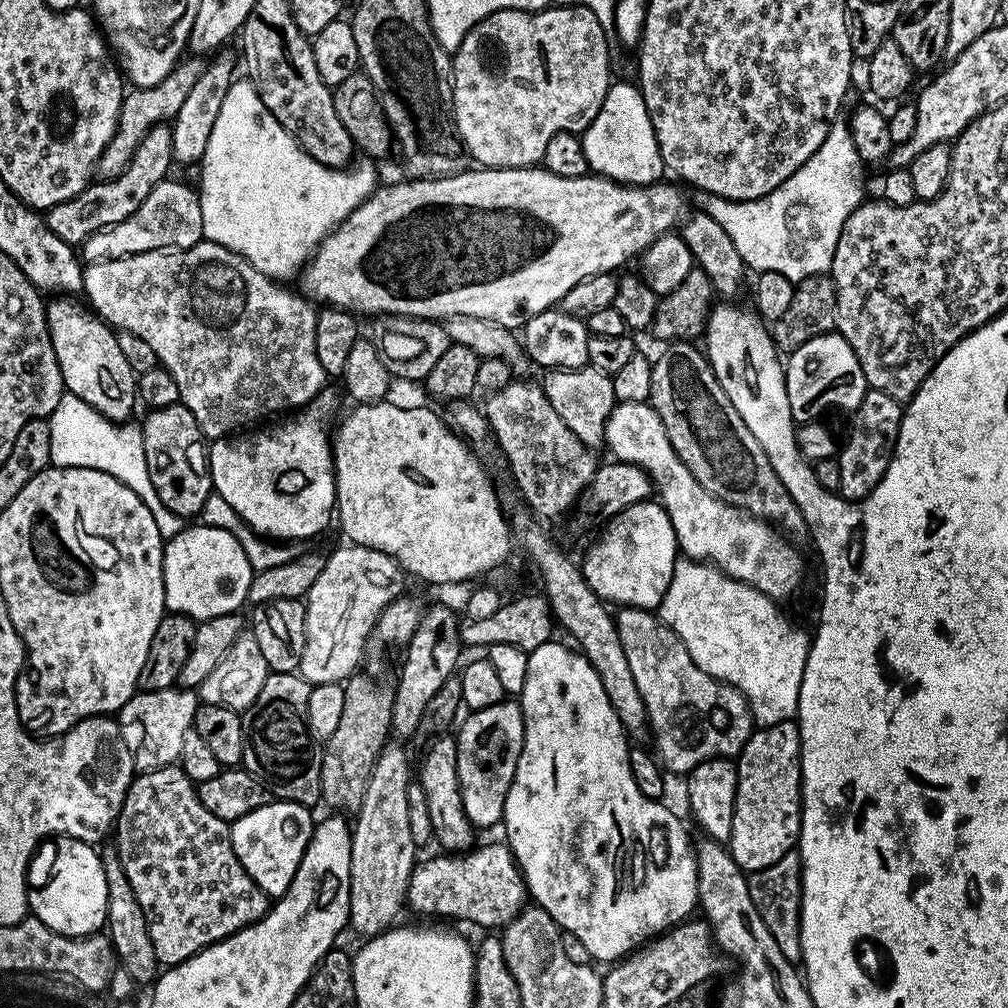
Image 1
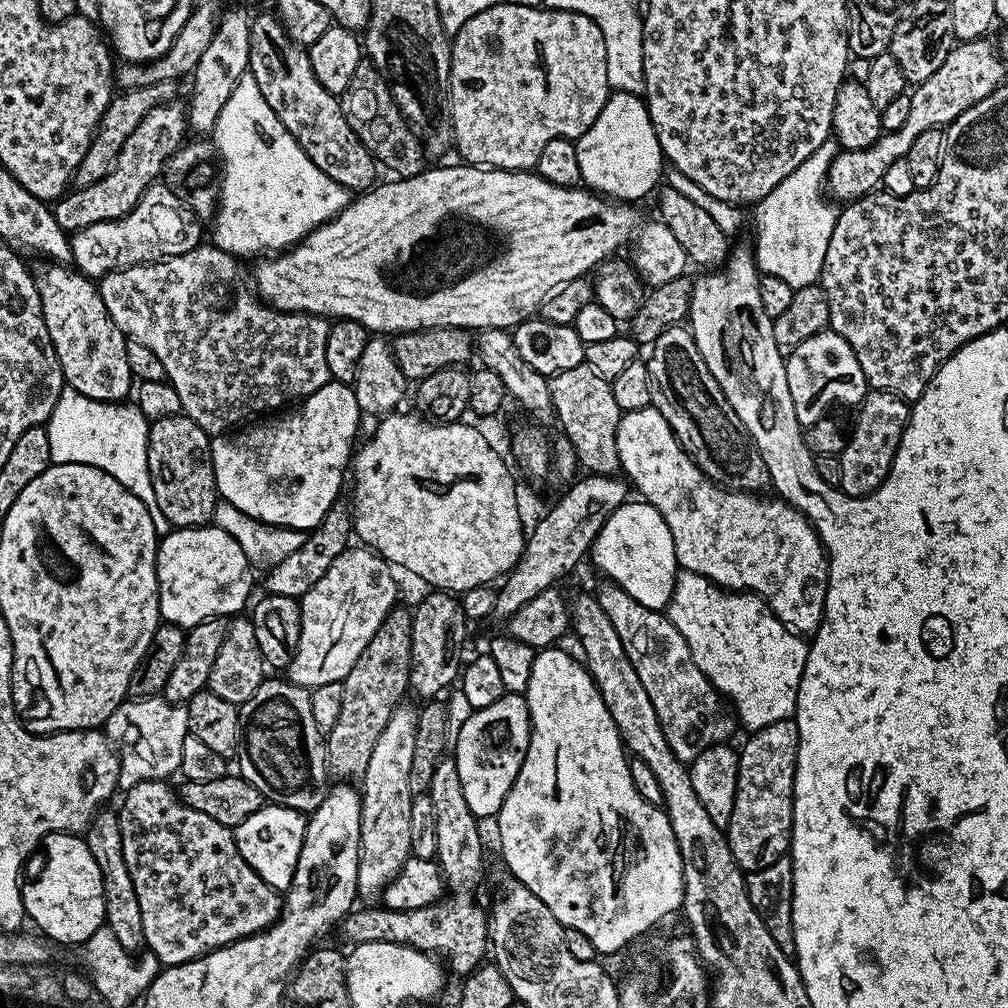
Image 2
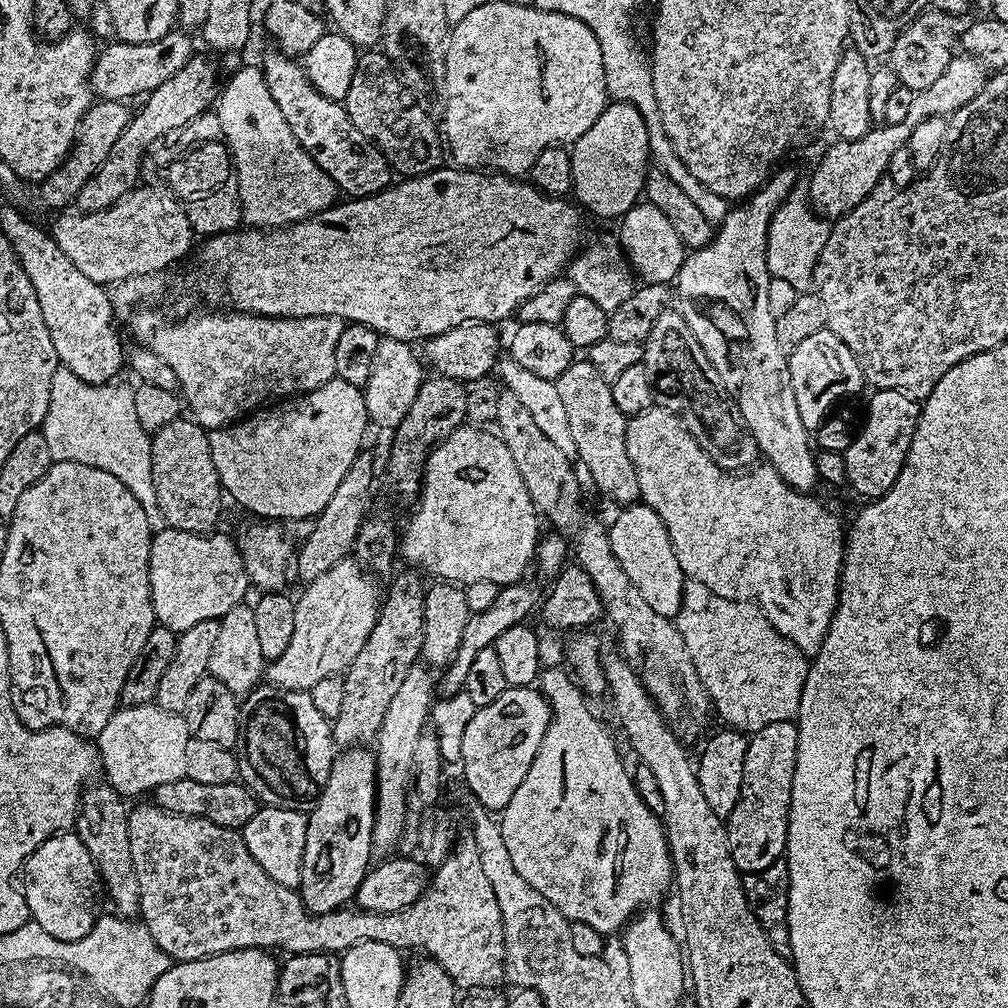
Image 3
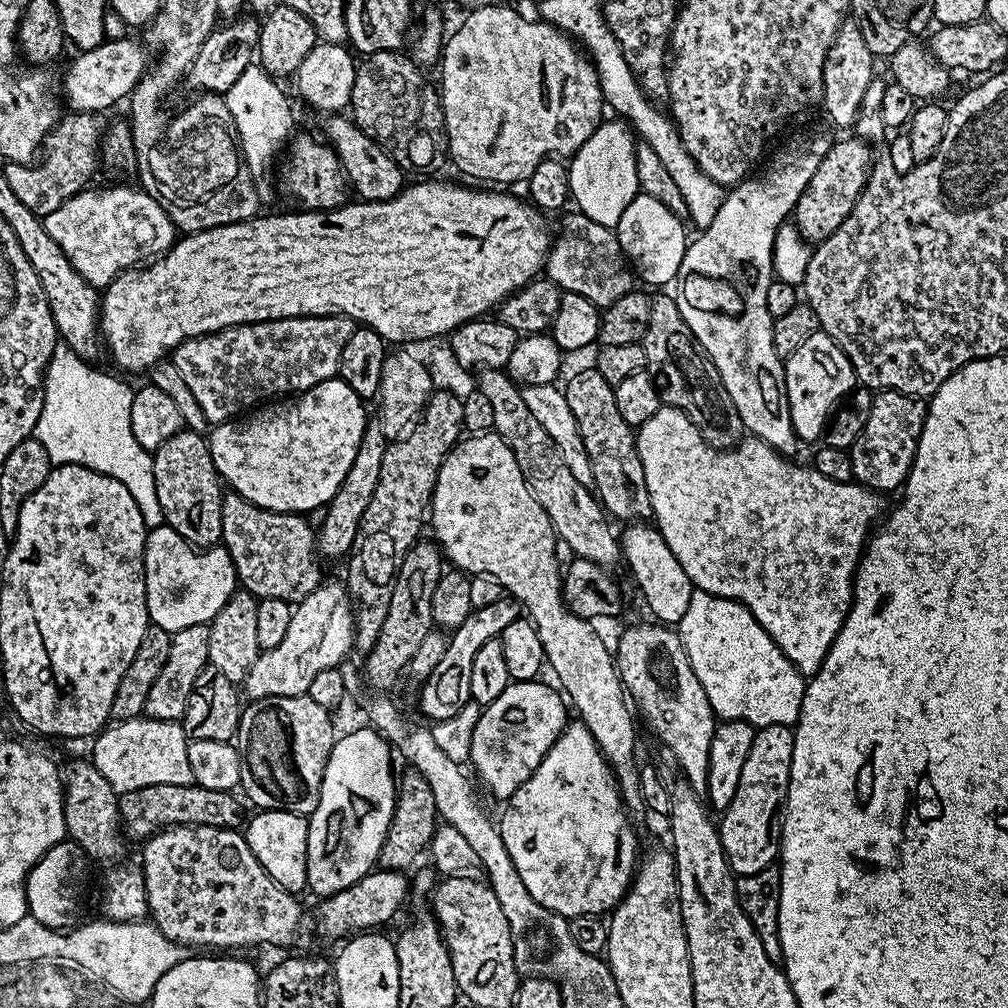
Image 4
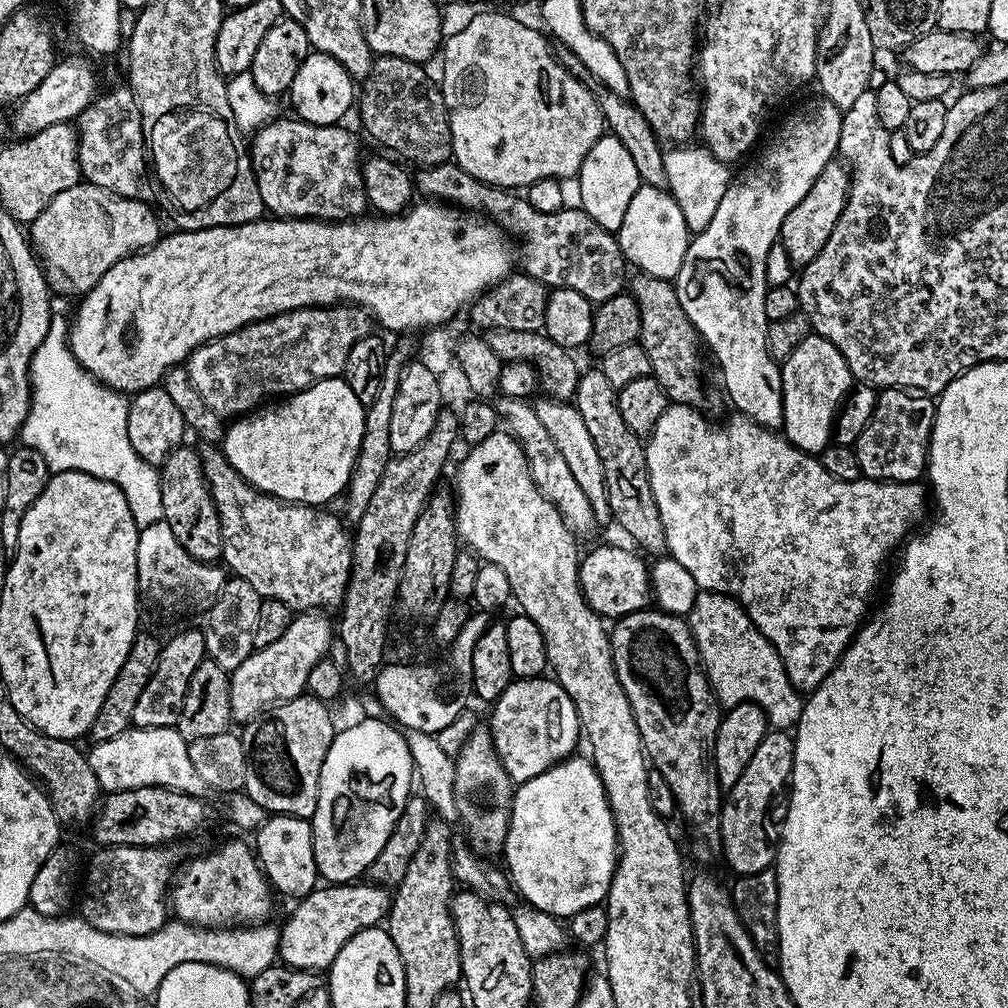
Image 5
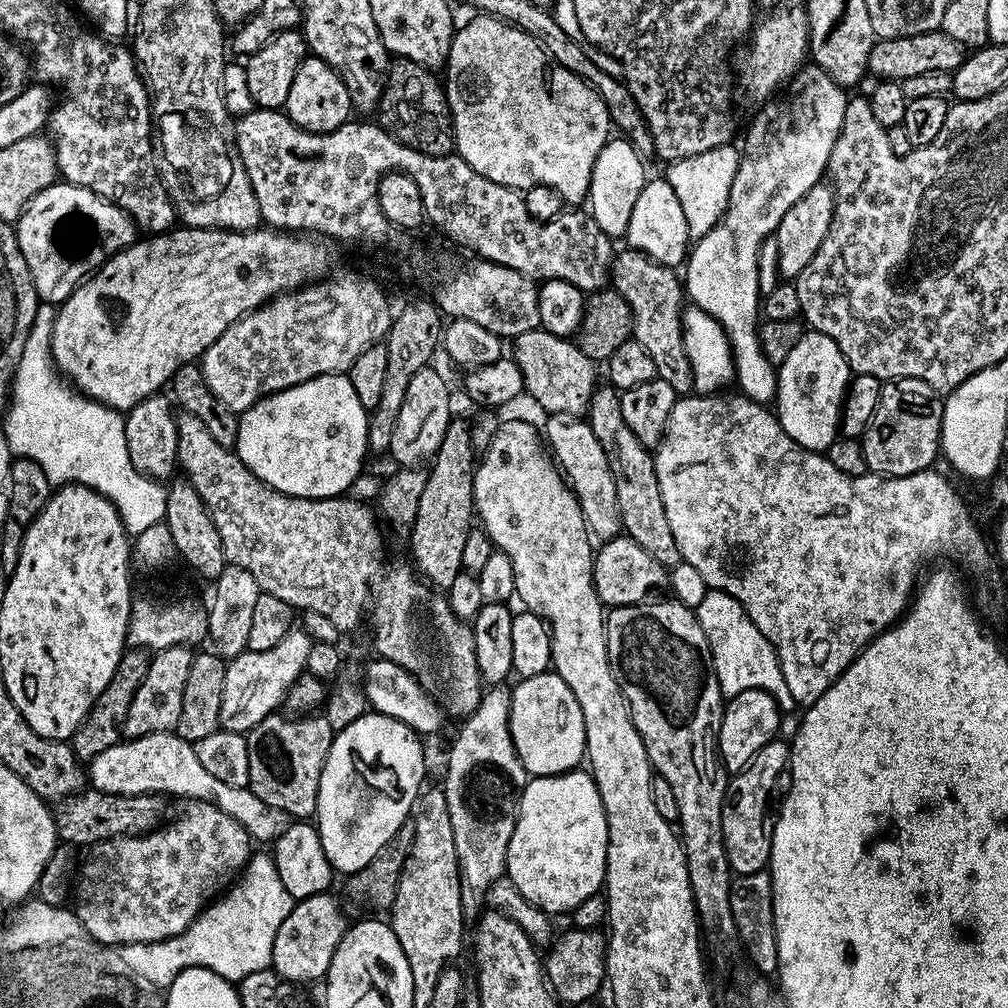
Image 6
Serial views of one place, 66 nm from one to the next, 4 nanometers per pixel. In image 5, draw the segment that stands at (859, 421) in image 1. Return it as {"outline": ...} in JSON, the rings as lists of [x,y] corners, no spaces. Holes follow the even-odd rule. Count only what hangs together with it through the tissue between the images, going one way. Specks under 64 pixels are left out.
{"outline":[[[886,388],[877,395],[874,414],[862,430],[854,445],[858,454],[858,466],[862,466],[862,477],[866,480],[893,480],[916,482],[925,475],[928,463],[928,443],[936,417],[936,400],[931,395],[907,388]]]}

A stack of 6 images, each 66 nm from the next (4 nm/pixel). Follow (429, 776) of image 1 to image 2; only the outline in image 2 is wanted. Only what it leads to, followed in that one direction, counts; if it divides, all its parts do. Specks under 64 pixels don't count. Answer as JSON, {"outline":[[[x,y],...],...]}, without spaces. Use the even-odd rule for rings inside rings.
{"outline":[[[445,754],[441,756],[438,766],[434,766],[434,778],[430,778],[427,795],[433,800],[433,813],[436,816],[437,850],[435,859],[440,865],[444,883],[450,894],[445,895],[443,899],[435,904],[419,908],[418,910],[410,910],[409,912],[405,908],[394,909],[383,906],[372,908],[376,906],[364,906],[364,909],[362,909],[357,907],[340,921],[338,932],[341,932],[349,940],[349,945],[352,946],[385,940],[395,944],[409,944],[411,948],[416,948],[420,952],[429,954],[436,954],[436,951],[440,951],[441,954],[439,953],[439,955],[443,957],[446,964],[446,959],[448,959],[449,965],[447,964],[447,967],[449,969],[452,967],[457,972],[457,977],[463,978],[469,972],[473,972],[479,964],[485,963],[486,957],[489,955],[490,916],[487,911],[483,912],[476,905],[475,888],[480,884],[480,871],[484,868],[484,840],[480,837],[479,826],[476,825],[479,824],[478,818],[470,810],[470,805],[466,803],[462,778],[458,778],[458,766],[456,765],[455,755]]]}

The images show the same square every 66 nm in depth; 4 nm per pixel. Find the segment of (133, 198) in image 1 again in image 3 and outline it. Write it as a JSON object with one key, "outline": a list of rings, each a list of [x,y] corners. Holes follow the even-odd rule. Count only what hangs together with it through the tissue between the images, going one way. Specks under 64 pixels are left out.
{"outline":[[[200,54],[193,55],[191,60],[174,74],[174,78],[166,78],[162,86],[143,97],[144,105],[140,113],[129,119],[126,130],[118,134],[118,142],[114,142],[114,150],[102,162],[102,166],[92,175],[90,182],[78,190],[74,204],[81,212],[104,212],[114,207],[123,196],[128,195],[137,187],[140,176],[140,155],[151,146],[155,140],[163,138],[167,132],[179,133],[192,120],[197,119],[209,111],[210,105],[217,99],[218,84],[216,88],[216,68]]]}

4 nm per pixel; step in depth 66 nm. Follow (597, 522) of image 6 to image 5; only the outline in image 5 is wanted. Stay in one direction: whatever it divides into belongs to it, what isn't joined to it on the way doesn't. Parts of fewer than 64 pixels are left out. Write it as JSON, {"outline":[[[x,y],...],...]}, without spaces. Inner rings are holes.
{"outline":[[[551,398],[543,399],[537,399],[534,404],[538,422],[546,426],[550,438],[554,438],[554,446],[558,446],[562,458],[566,458],[566,466],[570,466],[570,474],[574,474],[578,486],[582,486],[582,494],[586,494],[586,499],[594,510],[597,525],[604,526],[604,523],[612,520],[612,511],[606,490],[606,474],[602,470],[602,458],[598,458],[598,446],[594,446],[594,438],[590,438],[590,433],[586,430],[586,422],[582,422],[582,414],[578,414],[575,403]]]}

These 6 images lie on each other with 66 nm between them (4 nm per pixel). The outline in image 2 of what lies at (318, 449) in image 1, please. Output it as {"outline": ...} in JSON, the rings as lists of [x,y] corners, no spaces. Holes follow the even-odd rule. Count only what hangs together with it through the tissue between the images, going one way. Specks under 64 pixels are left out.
{"outline":[[[329,379],[327,384],[314,390],[314,394],[303,397],[299,404],[300,408],[293,412],[285,411],[283,414],[261,419],[264,420],[261,424],[256,424],[245,432],[232,430],[227,434],[217,435],[210,444],[212,469],[221,501],[232,503],[242,513],[264,524],[278,528],[311,530],[319,526],[323,516],[338,500],[344,480],[346,484],[346,473],[354,455],[356,431],[360,428],[362,413],[355,387],[334,379]]]}

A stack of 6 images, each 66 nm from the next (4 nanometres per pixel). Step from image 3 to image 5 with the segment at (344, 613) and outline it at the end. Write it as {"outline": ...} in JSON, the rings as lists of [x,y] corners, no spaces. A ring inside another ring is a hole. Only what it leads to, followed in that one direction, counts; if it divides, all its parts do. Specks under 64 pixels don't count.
{"outline":[[[324,614],[293,615],[290,626],[278,642],[270,646],[257,648],[230,673],[230,710],[233,721],[247,722],[259,716],[266,708],[282,700],[293,700],[308,687],[310,670],[319,660],[329,655],[334,637],[334,624]],[[240,720],[240,721],[239,721]]]}

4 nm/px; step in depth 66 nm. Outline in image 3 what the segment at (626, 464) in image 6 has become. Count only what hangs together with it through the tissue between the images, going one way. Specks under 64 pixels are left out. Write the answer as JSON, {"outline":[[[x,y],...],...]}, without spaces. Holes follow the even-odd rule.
{"outline":[[[586,358],[573,359],[572,364],[562,370],[562,374],[555,380],[555,386],[559,397],[562,398],[562,406],[566,409],[566,419],[570,421],[570,435],[574,438],[576,456],[584,463],[592,484],[608,500],[613,500],[616,506],[627,506],[635,504],[640,500],[640,487],[638,486],[638,474],[626,454],[626,430],[628,429],[629,417],[618,410],[614,403],[612,385],[594,370],[592,363]]]}

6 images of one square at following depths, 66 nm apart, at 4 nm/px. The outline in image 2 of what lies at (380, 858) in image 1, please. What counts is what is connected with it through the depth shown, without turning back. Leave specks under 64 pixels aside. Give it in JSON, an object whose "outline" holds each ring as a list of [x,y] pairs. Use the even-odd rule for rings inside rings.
{"outline":[[[402,702],[390,714],[386,730],[378,737],[370,753],[370,766],[366,766],[359,785],[360,793],[360,861],[356,890],[361,901],[372,900],[404,868],[412,855],[410,840],[411,804],[414,793],[410,790],[410,766],[414,759],[414,734],[417,709]]]}

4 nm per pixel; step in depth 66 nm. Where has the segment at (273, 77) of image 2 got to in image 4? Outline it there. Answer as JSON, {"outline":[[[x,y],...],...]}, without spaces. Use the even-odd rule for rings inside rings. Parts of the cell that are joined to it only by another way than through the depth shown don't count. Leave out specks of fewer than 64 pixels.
{"outline":[[[332,114],[327,117],[328,120],[324,124],[323,135],[326,137],[327,143],[332,145],[336,156],[340,159],[340,164],[344,167],[344,175],[350,185],[351,191],[356,192],[361,201],[370,200],[393,200],[398,193],[404,191],[406,187],[405,169],[398,166],[398,162],[394,162],[394,158],[390,158],[390,154],[386,154],[384,147],[376,140],[371,140],[365,132],[356,125],[355,120],[344,114]]]}

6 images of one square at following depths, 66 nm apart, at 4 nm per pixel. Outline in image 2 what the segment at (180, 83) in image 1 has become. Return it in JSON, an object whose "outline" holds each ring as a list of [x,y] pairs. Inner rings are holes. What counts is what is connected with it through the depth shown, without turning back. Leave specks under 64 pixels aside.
{"outline":[[[163,80],[145,88],[130,88],[113,95],[107,110],[102,114],[96,135],[92,137],[92,144],[86,150],[86,158],[82,158],[82,162],[76,167],[75,187],[85,188],[101,180],[112,169],[112,164],[118,158],[118,150],[122,150],[126,138],[130,138],[130,133],[138,127],[138,122],[142,122],[142,118],[146,118],[146,114],[150,114],[154,106],[177,99],[176,87],[178,87],[177,81]]]}

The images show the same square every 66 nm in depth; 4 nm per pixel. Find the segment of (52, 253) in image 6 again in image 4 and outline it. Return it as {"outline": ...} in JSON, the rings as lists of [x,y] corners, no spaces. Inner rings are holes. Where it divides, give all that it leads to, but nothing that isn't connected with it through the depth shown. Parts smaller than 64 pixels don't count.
{"outline":[[[100,188],[97,192],[85,190],[74,194],[74,198],[62,202],[58,210],[43,217],[46,234],[62,246],[62,254],[66,254],[80,277],[97,290],[107,288],[108,283],[120,273],[164,255],[178,239],[178,229],[165,212],[163,203],[153,193],[136,188]]]}

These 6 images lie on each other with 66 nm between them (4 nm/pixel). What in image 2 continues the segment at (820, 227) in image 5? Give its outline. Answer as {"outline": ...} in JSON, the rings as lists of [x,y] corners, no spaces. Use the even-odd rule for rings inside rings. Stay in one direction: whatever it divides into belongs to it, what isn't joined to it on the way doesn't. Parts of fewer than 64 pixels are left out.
{"outline":[[[988,38],[957,43],[946,58],[946,62],[942,62],[942,67],[936,73],[930,74],[926,82],[911,89],[910,115],[898,130],[884,132],[876,139],[876,144],[866,150],[837,151],[833,161],[830,162],[827,174],[827,195],[836,202],[851,202],[859,200],[869,192],[877,191],[886,174],[886,166],[903,160],[910,146],[914,146],[918,134],[922,134],[928,128],[943,129],[952,124],[954,118],[958,118],[958,114],[982,102],[982,98],[990,95],[999,84],[1005,83],[1004,68],[1006,68],[1005,61],[1001,60],[999,51]]]}

